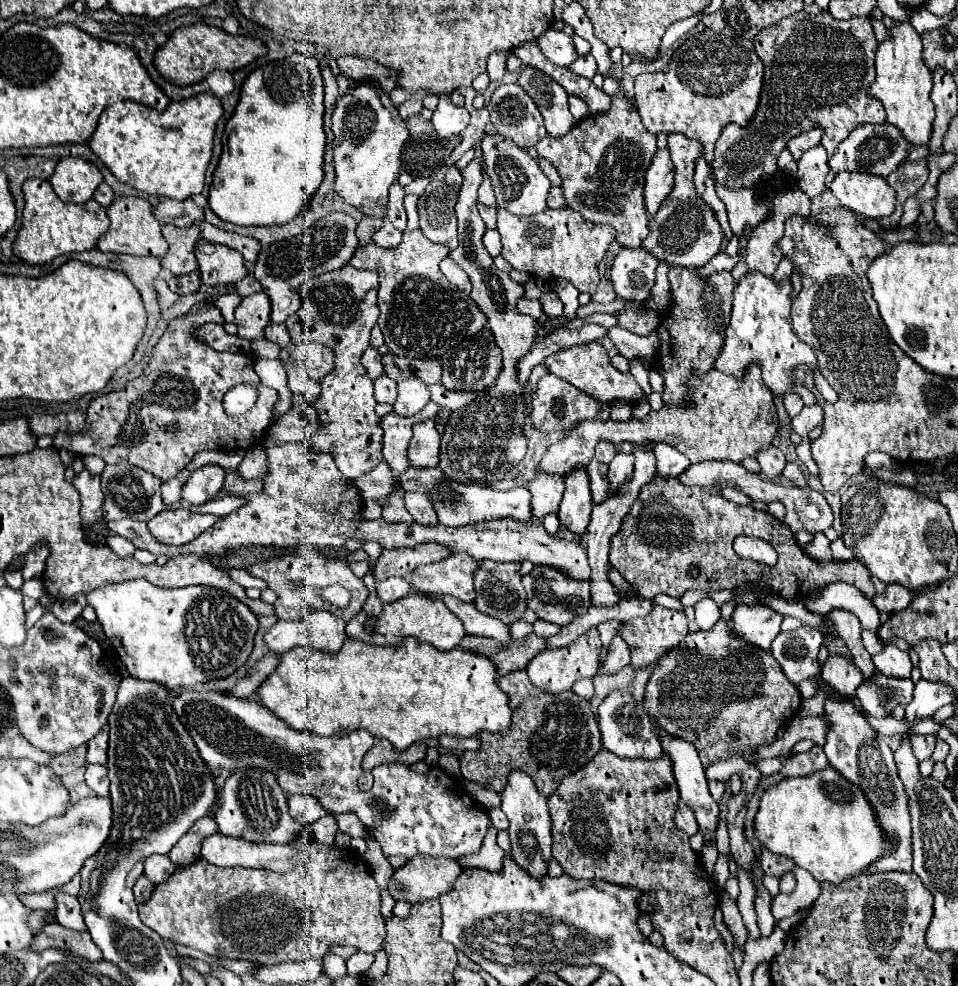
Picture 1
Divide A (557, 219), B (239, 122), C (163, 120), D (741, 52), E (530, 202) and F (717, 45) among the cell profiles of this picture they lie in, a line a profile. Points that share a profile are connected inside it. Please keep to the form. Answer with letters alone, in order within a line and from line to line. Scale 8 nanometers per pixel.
A
B
C
D F
E

